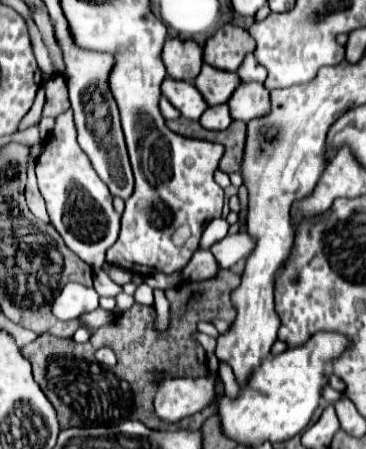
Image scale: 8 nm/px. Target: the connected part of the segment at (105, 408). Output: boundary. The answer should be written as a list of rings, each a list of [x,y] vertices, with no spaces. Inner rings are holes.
[[[219,270],[213,278],[201,282],[183,282],[177,288],[165,290],[171,304],[171,320],[167,330],[155,328],[155,308],[145,304],[133,304],[121,316],[115,316],[111,324],[97,328],[89,342],[77,344],[69,338],[55,338],[51,334],[41,334],[37,340],[21,348],[21,354],[31,362],[33,376],[41,386],[43,394],[55,406],[59,414],[61,428],[71,426],[109,426],[123,420],[141,420],[147,428],[155,430],[183,430],[183,420],[177,424],[161,422],[153,410],[153,390],[141,390],[151,386],[149,380],[157,380],[159,374],[177,376],[201,376],[207,374],[207,356],[203,346],[193,338],[197,334],[197,322],[215,320],[217,316],[231,322],[235,318],[233,304],[229,300],[231,288],[237,288],[239,276],[231,270]],[[99,346],[109,346],[117,354],[115,366],[101,366],[95,360],[95,350]]]

